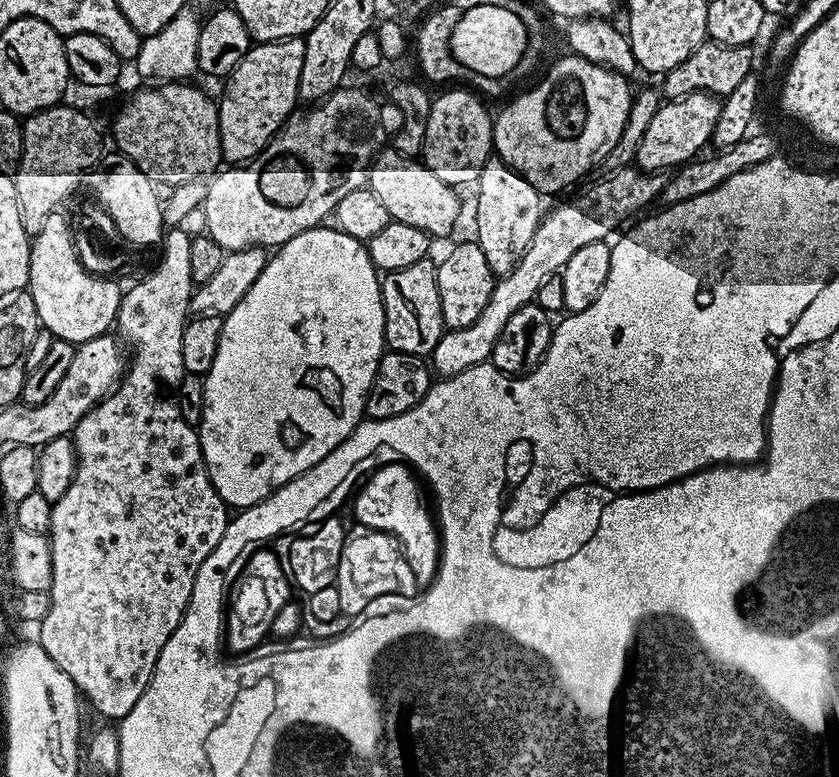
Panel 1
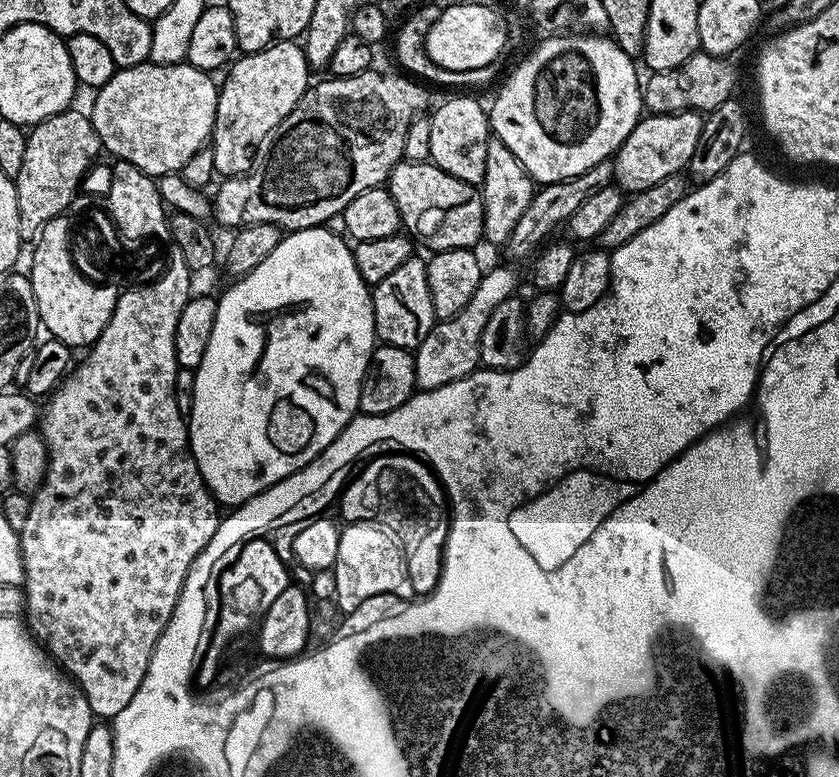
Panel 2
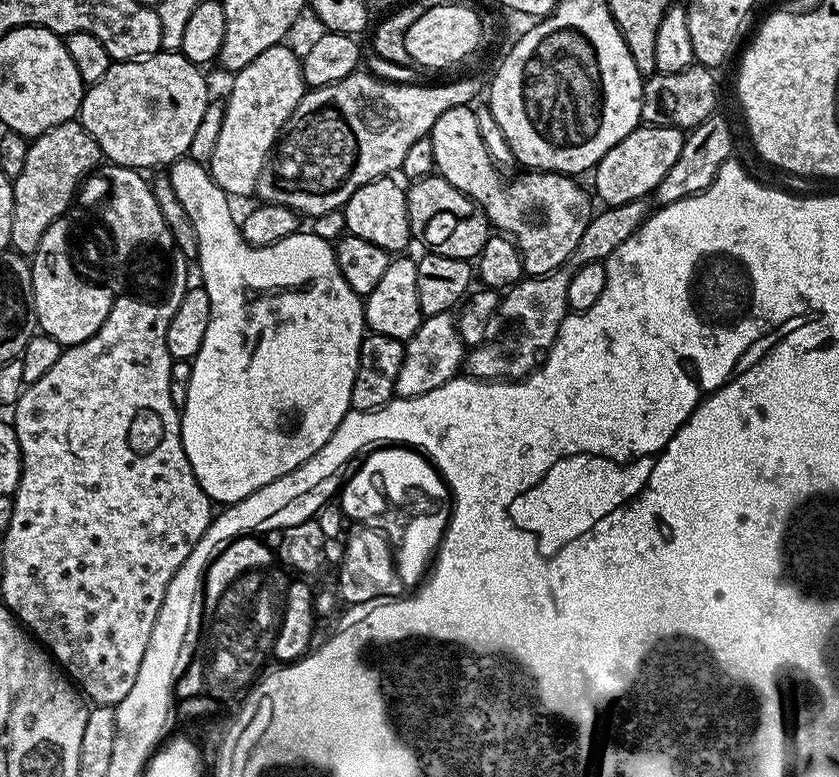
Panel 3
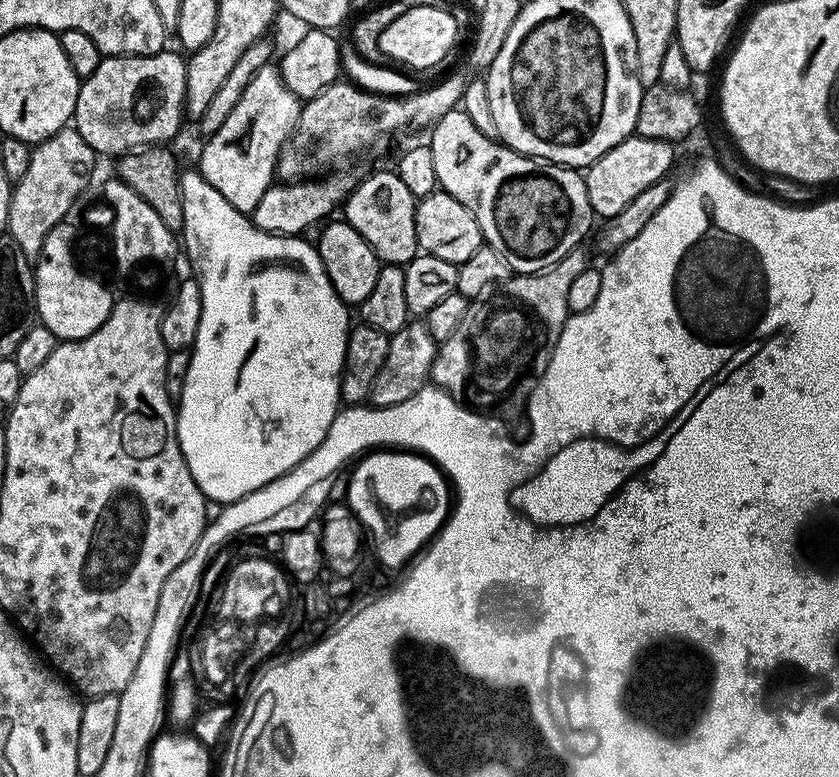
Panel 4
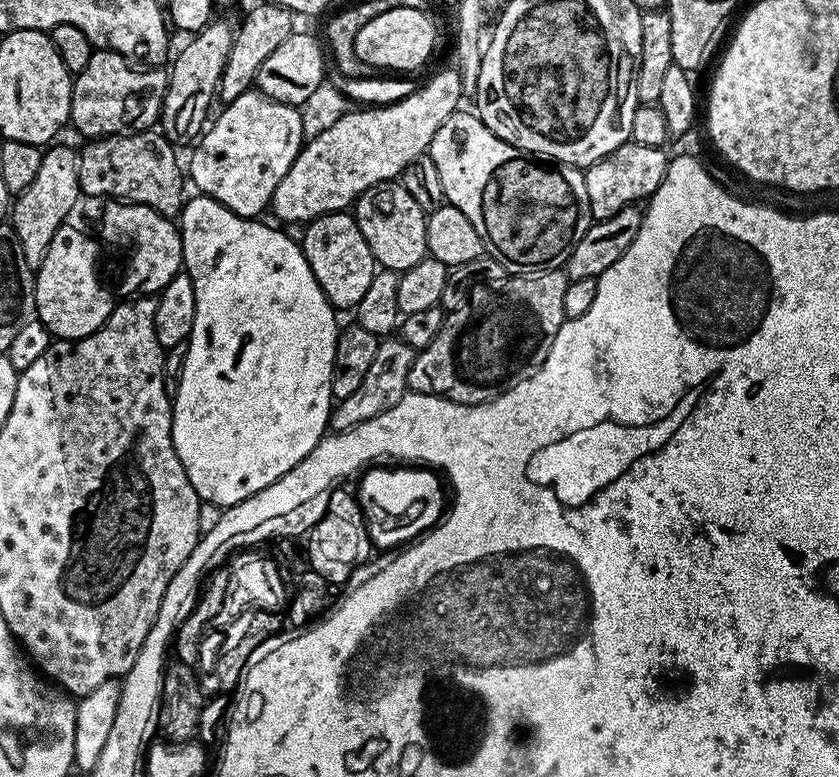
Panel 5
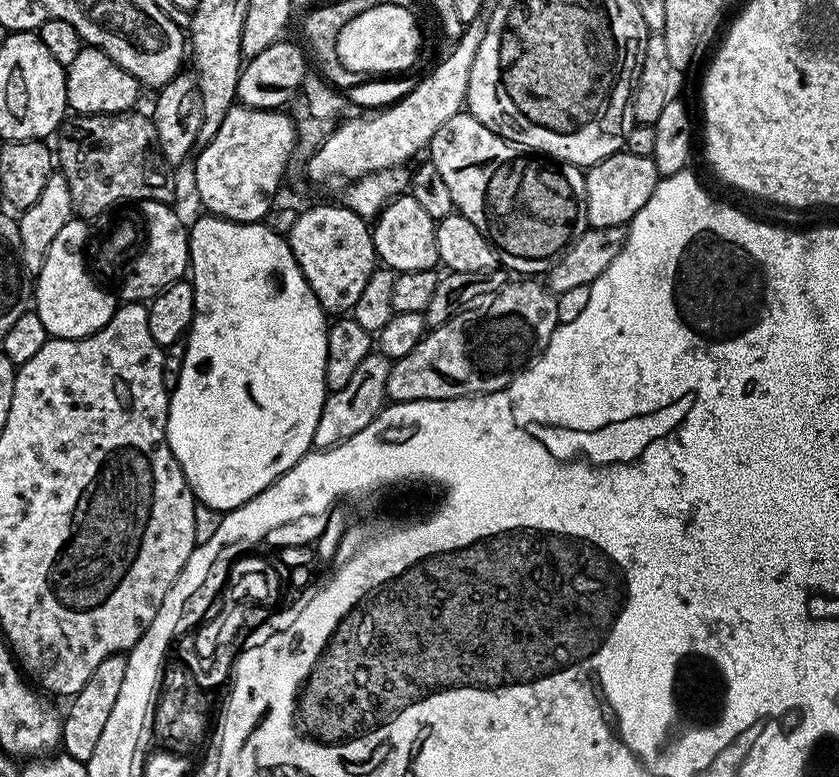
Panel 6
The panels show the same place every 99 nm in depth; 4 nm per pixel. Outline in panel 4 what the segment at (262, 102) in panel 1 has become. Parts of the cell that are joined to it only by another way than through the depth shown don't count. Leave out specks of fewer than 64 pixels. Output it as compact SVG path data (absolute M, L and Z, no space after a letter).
M265 66L256 72L256 76L242 92L237 105L230 111L229 117L219 126L217 132L203 141L203 148L198 159L198 171L234 206L234 210L245 214L251 214L262 202L262 194L271 188L276 176L276 163L280 148L288 140L288 135L292 133L292 128L296 124L296 119L300 113L302 101L299 96L293 94L280 77L280 69L276 66Z

